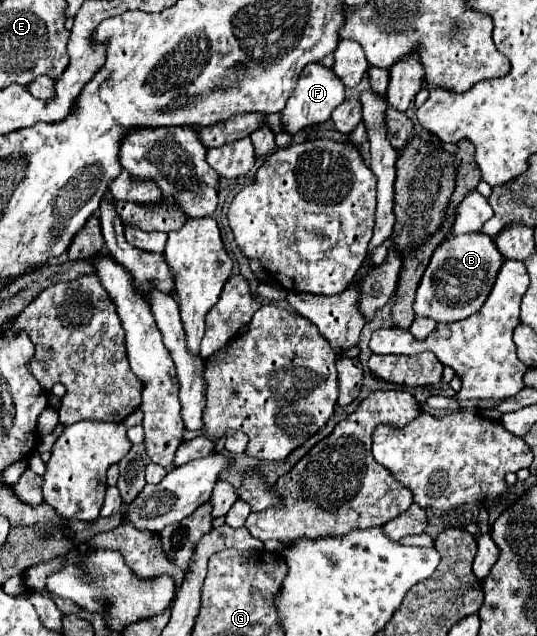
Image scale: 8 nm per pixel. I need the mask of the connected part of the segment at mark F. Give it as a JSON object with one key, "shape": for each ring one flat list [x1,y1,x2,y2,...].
{"shape":[[309,64,303,74,299,76,297,88,293,92,293,96,289,98,283,114,283,124,285,130,289,130,291,134,295,134,297,130,303,130,305,126,317,126,323,124,331,118,331,112,335,106,339,106,345,100,345,88,343,84,333,76,333,72,329,68,323,68,317,64]]}

